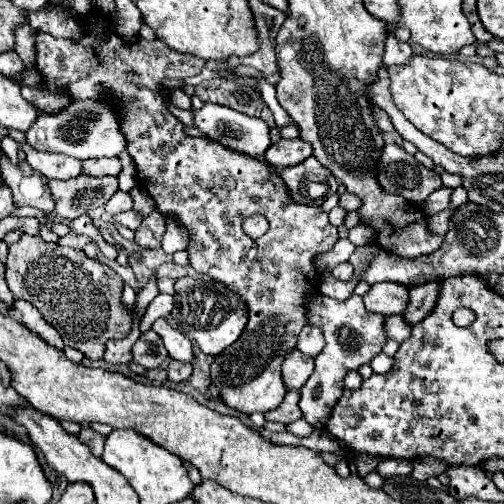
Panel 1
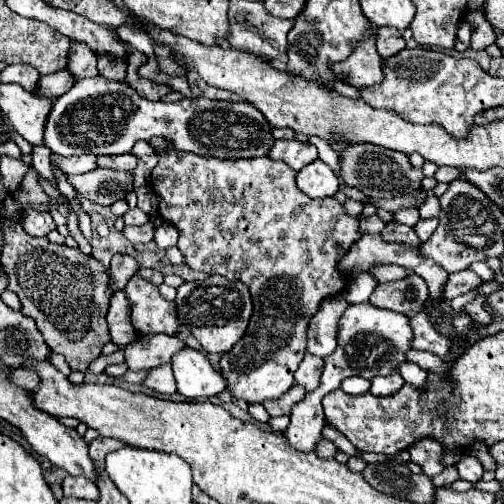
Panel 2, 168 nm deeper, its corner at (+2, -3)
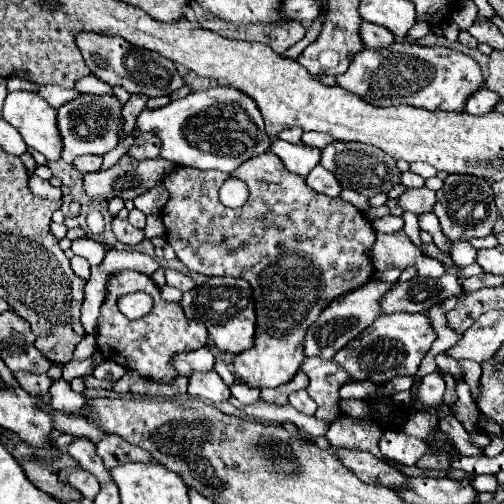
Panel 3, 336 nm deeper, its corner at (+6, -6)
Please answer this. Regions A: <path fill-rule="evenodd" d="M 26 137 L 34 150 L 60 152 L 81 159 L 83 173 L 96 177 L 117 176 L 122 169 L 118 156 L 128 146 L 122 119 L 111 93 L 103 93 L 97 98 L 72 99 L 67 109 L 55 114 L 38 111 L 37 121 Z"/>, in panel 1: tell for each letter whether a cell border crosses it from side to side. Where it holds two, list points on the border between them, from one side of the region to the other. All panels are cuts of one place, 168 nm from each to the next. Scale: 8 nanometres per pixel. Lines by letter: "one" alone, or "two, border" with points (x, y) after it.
A: two, border (117, 157), (97, 157), (82, 161)

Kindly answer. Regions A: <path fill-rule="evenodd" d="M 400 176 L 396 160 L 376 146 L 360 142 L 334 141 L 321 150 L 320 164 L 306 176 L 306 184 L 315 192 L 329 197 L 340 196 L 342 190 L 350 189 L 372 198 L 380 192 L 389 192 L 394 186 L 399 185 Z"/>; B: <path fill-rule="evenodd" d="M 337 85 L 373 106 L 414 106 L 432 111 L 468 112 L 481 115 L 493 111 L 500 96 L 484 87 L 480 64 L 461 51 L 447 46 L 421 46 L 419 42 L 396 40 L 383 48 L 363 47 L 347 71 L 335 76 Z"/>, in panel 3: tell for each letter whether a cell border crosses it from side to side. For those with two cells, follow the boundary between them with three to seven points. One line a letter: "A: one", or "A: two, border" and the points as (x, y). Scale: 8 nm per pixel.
A: two, border (320, 165), (334, 176), (343, 189)
B: two, border (483, 87), (477, 89), (466, 100), (463, 106), (464, 110)

